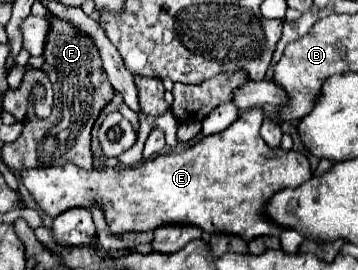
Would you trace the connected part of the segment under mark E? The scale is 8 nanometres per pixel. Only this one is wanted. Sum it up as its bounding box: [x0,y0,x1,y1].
[22,109,312,241]

